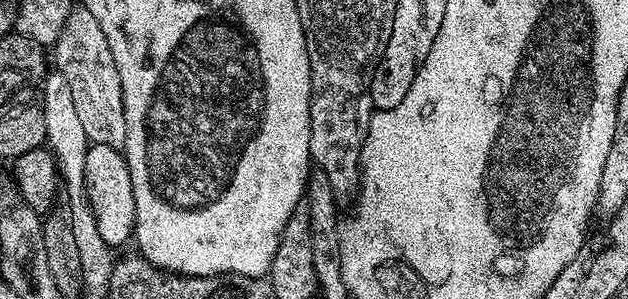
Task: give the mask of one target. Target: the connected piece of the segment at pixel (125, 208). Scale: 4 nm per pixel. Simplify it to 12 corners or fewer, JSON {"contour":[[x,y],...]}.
{"contour":[[91,145],[84,180],[100,236],[134,236],[136,196],[125,153]]}

